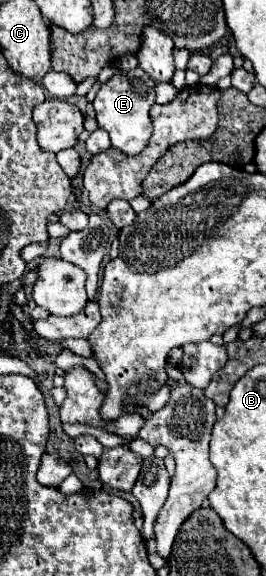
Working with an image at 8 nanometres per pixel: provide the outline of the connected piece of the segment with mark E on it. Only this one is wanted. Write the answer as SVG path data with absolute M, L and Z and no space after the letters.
M139 67L135 71L117 71L107 83L101 85L93 107L95 117L101 129L105 129L111 137L111 147L119 149L127 155L139 155L153 135L153 125L149 119L149 109L155 103L155 81Z

